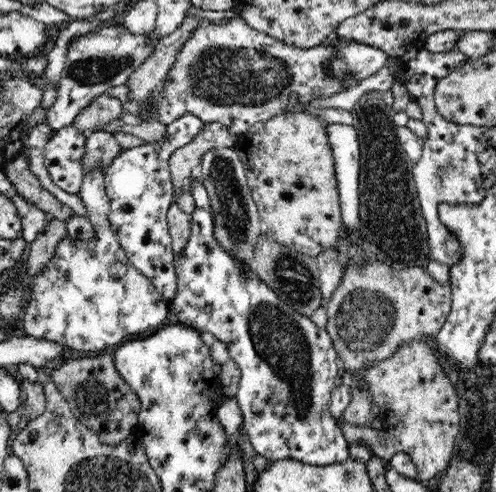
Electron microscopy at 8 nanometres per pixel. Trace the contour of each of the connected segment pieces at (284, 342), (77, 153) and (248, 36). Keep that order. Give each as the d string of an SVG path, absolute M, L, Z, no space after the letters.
M196 177L190 192L196 204L191 214L191 233L186 246L180 252L173 252L177 290L172 308L179 324L226 344L229 358L240 369L234 399L239 404L243 428L246 429L255 452L267 459L293 458L318 466L348 462L352 458L349 447L351 444L344 438L339 419L329 411L331 394L336 388L338 378L338 357L327 329L318 326L310 318L321 305L321 288L314 292L314 300L310 304L304 304L304 310L298 310L298 306L294 308L290 302L282 300L252 268L244 267L236 259L236 255L230 254L216 239L216 219L210 206L210 197L204 184Z
M76 125L57 130L47 142L45 165L51 179L68 193L79 194L84 180L84 158L88 133Z
M240 17L224 22L200 21L184 40L178 58L160 87L162 90L155 100L156 120L168 126L189 114L204 124L219 122L230 134L240 137L256 123L280 114L292 100L306 104L313 98L332 96L354 84L332 79L323 69L323 62L334 52L334 42L309 50L285 46L251 28Z

